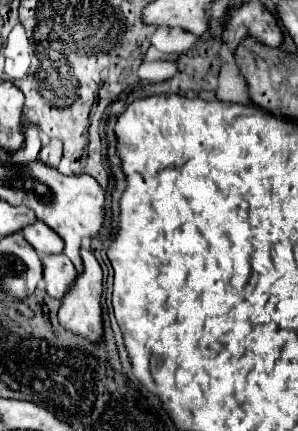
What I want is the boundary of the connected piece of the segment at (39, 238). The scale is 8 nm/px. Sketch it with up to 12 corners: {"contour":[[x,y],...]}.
{"contour":[[43,222],[23,228],[25,240],[41,254],[61,254],[63,240]]}

